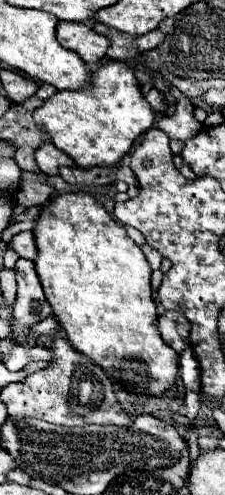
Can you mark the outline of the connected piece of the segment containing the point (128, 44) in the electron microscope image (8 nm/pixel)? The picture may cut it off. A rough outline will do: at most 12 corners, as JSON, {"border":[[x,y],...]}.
{"border":[[98,23],[94,31],[110,39],[108,57],[130,61],[156,49],[160,29],[132,37]]}

